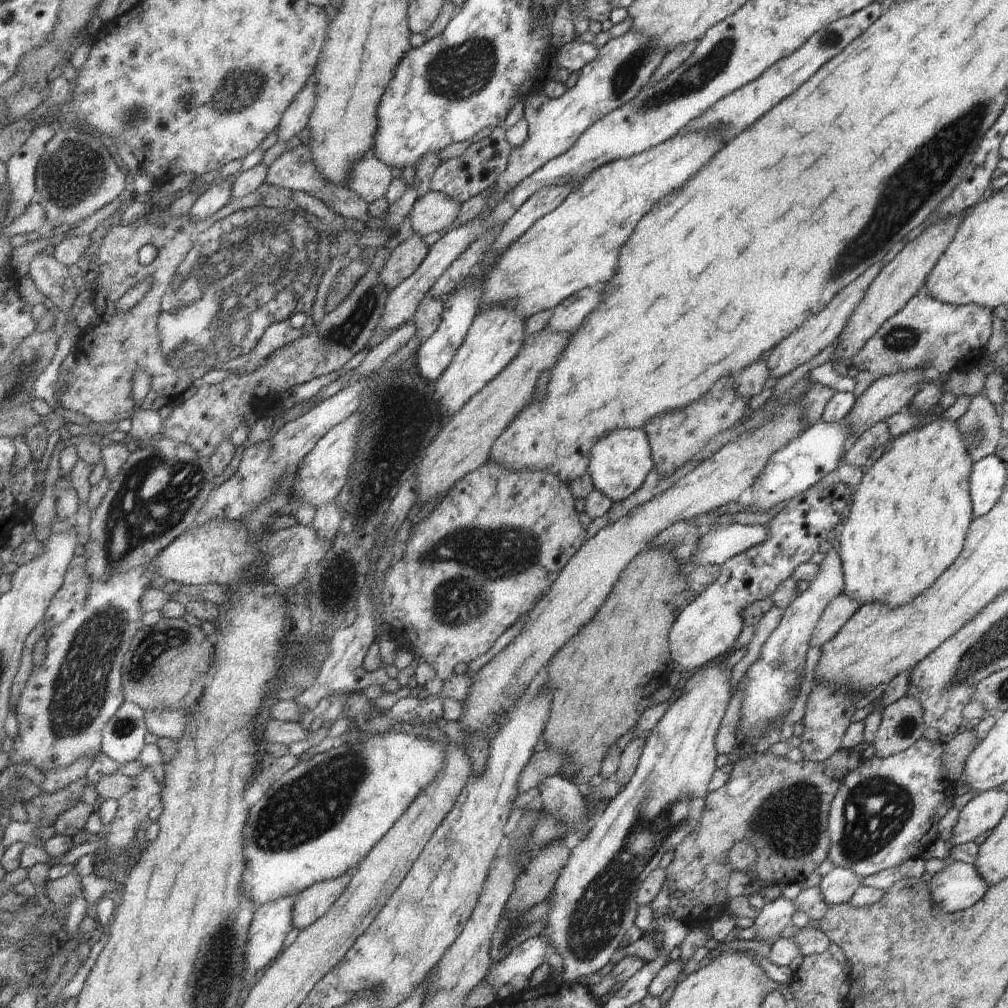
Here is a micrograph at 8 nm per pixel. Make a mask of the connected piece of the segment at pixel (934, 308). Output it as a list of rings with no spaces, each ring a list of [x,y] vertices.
[[[914,295],[906,306],[891,316],[872,338],[850,359],[849,366],[889,377],[914,369],[932,367],[940,374],[975,367],[986,353],[993,327],[993,309],[978,305],[952,306],[930,295]]]

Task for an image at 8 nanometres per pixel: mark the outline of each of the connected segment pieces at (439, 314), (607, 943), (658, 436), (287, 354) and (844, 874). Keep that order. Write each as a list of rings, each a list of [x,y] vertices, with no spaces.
[[[428,293],[414,318],[418,328],[416,336],[420,337],[423,343],[430,340],[440,330],[444,311],[445,302]]]
[[[724,663],[714,664],[714,666],[706,666],[698,672],[696,672],[691,679],[687,682],[681,697],[671,705],[663,716],[657,726],[651,731],[651,736],[648,738],[648,744],[646,745],[643,757],[641,758],[638,770],[632,779],[630,784],[627,784],[623,790],[610,802],[607,809],[603,812],[600,820],[594,822],[594,826],[591,828],[589,835],[580,840],[580,843],[573,849],[572,856],[568,861],[568,866],[563,870],[560,875],[554,892],[551,894],[551,909],[548,919],[547,927],[541,932],[539,936],[546,937],[550,943],[553,943],[554,947],[557,947],[557,951],[563,956],[565,960],[565,980],[574,981],[578,980],[580,976],[590,976],[606,968],[616,950],[622,944],[622,940],[628,936],[630,928],[634,928],[637,925],[637,916],[639,915],[639,908],[641,904],[639,902],[639,894],[641,892],[642,885],[645,884],[648,877],[660,866],[664,854],[669,850],[676,850],[677,846],[683,844],[694,832],[694,827],[698,824],[701,817],[701,812],[704,806],[704,799],[708,796],[708,784],[712,774],[716,772],[716,756],[718,756],[715,747],[715,736],[717,730],[720,728],[722,719],[725,715],[729,700],[731,699],[732,692],[732,669],[728,668]]]
[[[724,377],[695,404],[673,413],[654,417],[645,430],[653,444],[655,470],[661,479],[674,476],[682,466],[690,460],[713,439],[726,429],[732,429],[746,414],[746,404],[749,400],[743,399],[735,393],[733,377]]]
[[[382,247],[373,260],[370,272],[353,288],[342,306],[327,313],[312,333],[277,350],[254,372],[244,376],[234,375],[218,385],[204,384],[191,399],[176,406],[173,414],[165,420],[163,436],[193,446],[203,457],[212,457],[218,447],[240,428],[240,416],[244,414],[242,408],[256,404],[258,400],[254,398],[275,400],[274,393],[280,396],[294,386],[342,370],[354,356],[368,348],[371,338],[380,328],[392,292],[381,281],[381,272],[394,251]]]
[[[836,867],[821,878],[817,887],[824,902],[830,908],[848,903],[860,886],[860,881],[859,876],[856,876],[849,868]]]

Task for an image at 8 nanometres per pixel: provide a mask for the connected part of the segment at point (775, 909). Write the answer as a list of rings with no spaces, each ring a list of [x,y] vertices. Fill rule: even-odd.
[[[780,896],[760,910],[760,914],[754,919],[755,940],[772,944],[780,938],[780,932],[786,928],[792,920],[792,915],[797,909],[794,900]]]

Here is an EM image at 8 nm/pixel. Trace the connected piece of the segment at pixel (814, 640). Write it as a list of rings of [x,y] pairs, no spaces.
[[[844,593],[833,598],[814,625],[814,630],[811,630],[809,640],[811,646],[820,648],[826,641],[831,641],[862,604],[864,603],[854,600]]]

